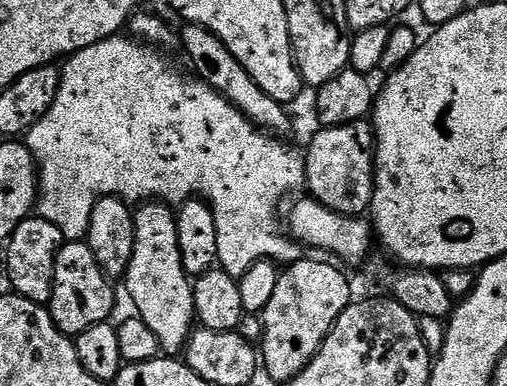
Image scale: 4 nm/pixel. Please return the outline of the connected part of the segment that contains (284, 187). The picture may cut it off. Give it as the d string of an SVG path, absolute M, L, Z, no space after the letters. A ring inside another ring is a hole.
M116 36L106 38L89 48L79 50L76 54L66 59L67 67L64 65L59 79L59 91L49 108L45 119L47 126L47 150L34 151L37 163L37 214L44 218L49 224L53 224L63 233L64 239L68 242L78 242L86 239L87 229L91 223L91 213L95 203L101 198L122 198L128 204L142 204L152 200L158 200L168 204L182 204L191 199L199 199L207 203L207 207L213 212L213 220L217 224L217 252L219 253L218 265L229 276L236 280L243 280L243 277L258 264L262 258L268 258L271 262L283 262L290 264L300 261L300 243L285 233L281 225L281 214L279 218L279 205L283 202L286 194L291 194L295 189L304 185L307 177L307 163L291 146L286 146L286 141L275 136L268 136L255 123L238 110L225 96L218 94L212 86L206 86L200 82L198 77L186 78L178 74L165 59L160 51L154 46L140 44L130 37Z

